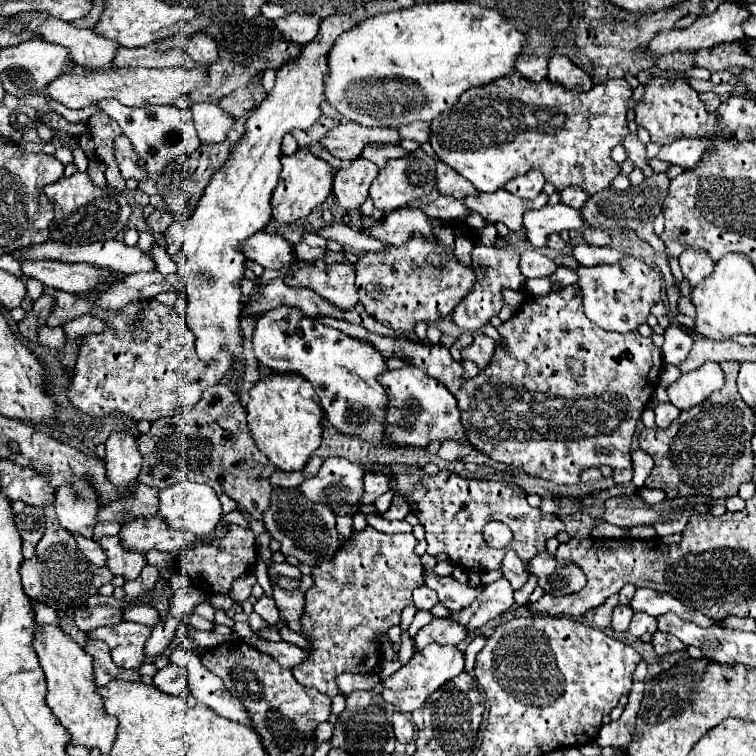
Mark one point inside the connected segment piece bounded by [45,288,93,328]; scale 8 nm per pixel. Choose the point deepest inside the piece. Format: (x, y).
(68, 307)

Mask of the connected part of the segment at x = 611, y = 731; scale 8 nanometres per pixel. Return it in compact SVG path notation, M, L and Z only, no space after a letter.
M635 682L621 718L603 726L601 734L595 742L601 746L619 746L619 748L627 750L627 746L631 744L631 738L633 738L631 734L635 730L635 716L639 712L641 698L643 698L643 682Z

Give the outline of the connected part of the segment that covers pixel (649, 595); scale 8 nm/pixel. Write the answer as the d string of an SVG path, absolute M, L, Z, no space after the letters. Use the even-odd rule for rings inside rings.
M639 588L633 596L633 602L631 602L631 608L635 612L647 612L651 616L661 616L665 612L673 612L677 614L679 618L687 620L687 622L695 622L703 628L709 628L709 626L719 626L719 620L713 620L705 614L699 614L697 610L691 610L689 606L681 604L677 598L673 598L671 594L667 592L657 592L657 590L645 590L645 588Z

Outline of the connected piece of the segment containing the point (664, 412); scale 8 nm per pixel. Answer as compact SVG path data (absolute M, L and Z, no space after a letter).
M665 402L665 404L657 404L653 408L655 412L655 422L657 422L657 428L667 428L671 426L671 422L679 416L679 410L675 410L675 406L671 402Z

